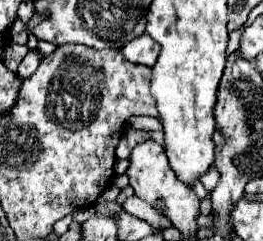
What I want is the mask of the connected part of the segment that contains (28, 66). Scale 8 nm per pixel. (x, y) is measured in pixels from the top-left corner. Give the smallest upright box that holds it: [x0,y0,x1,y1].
[17,49,41,77]

